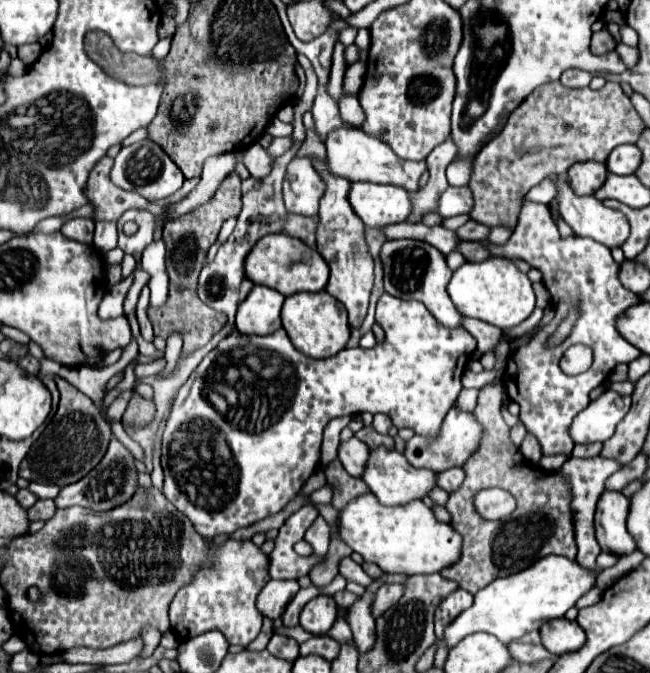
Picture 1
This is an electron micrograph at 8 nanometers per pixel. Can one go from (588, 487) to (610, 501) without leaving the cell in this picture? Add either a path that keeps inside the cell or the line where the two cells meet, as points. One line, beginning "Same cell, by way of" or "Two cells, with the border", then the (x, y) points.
Two cells, with the border (602, 551), (595, 536), (594, 515), (596, 512), (596, 507), (599, 498), (606, 489)

